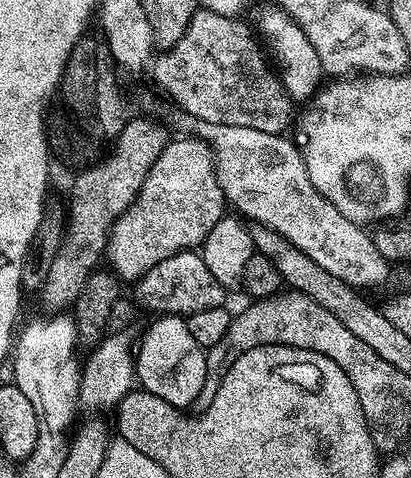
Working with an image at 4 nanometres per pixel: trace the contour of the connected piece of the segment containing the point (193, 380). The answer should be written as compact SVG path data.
M157 316L145 330L135 350L135 378L140 389L178 408L192 407L207 380L206 347L195 344L181 316Z

